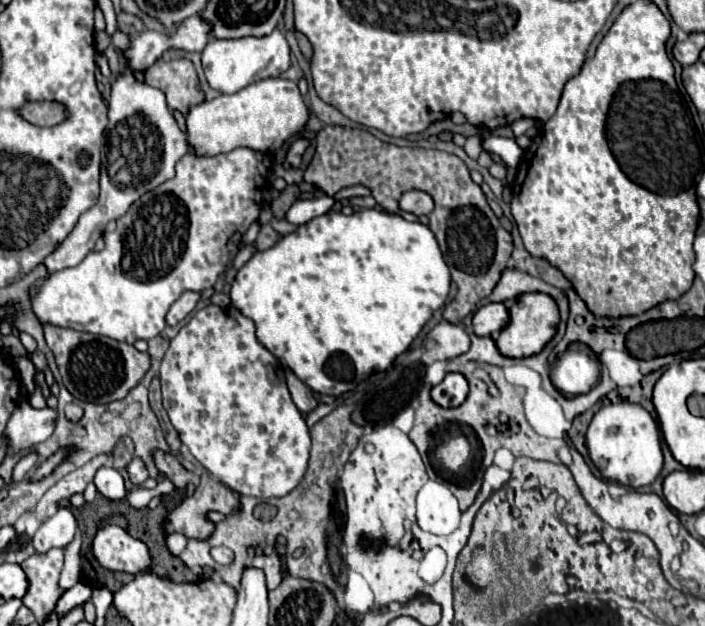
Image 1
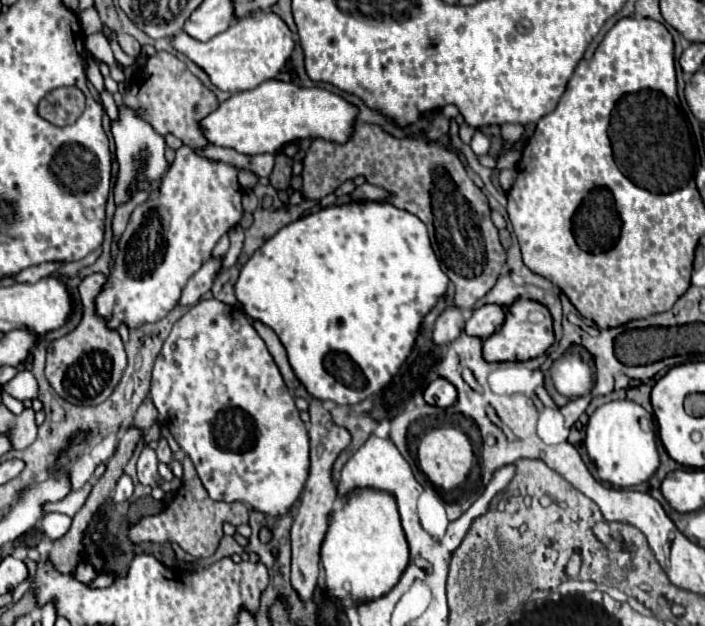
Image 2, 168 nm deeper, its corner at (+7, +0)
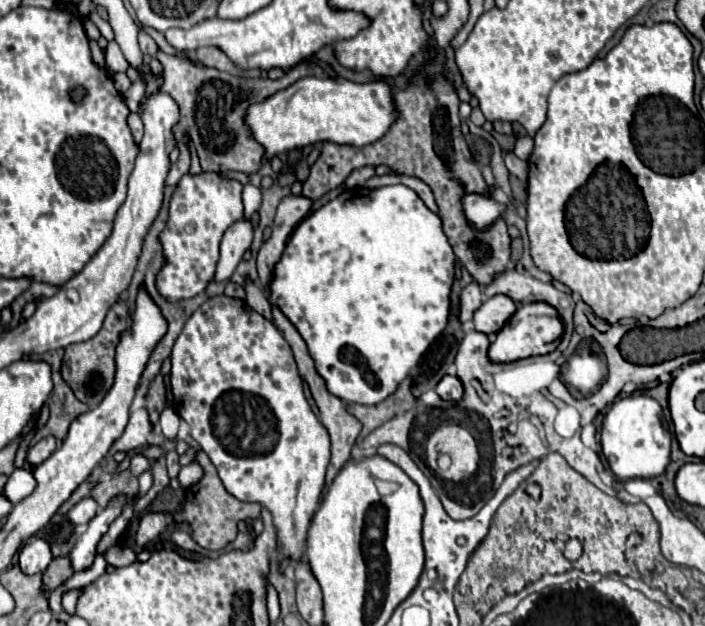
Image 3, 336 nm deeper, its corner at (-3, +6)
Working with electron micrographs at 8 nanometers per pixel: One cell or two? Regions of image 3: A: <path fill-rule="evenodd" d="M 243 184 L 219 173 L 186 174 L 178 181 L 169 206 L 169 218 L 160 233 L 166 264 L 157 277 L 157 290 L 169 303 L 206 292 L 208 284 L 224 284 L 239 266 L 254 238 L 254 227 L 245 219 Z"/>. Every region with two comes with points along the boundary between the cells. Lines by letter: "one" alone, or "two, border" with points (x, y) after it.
A: two, border (244, 219), (234, 221), (221, 237), (213, 275), (214, 283)

